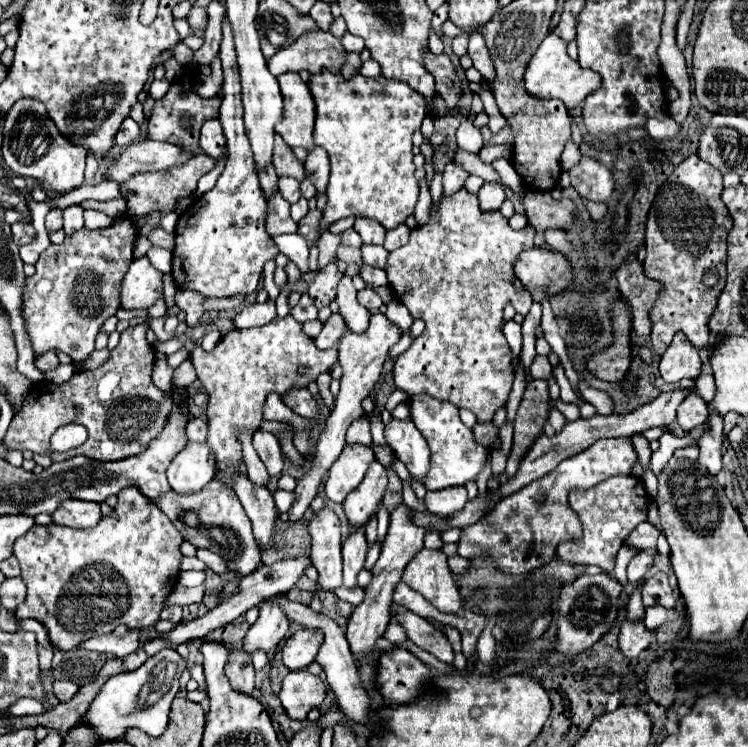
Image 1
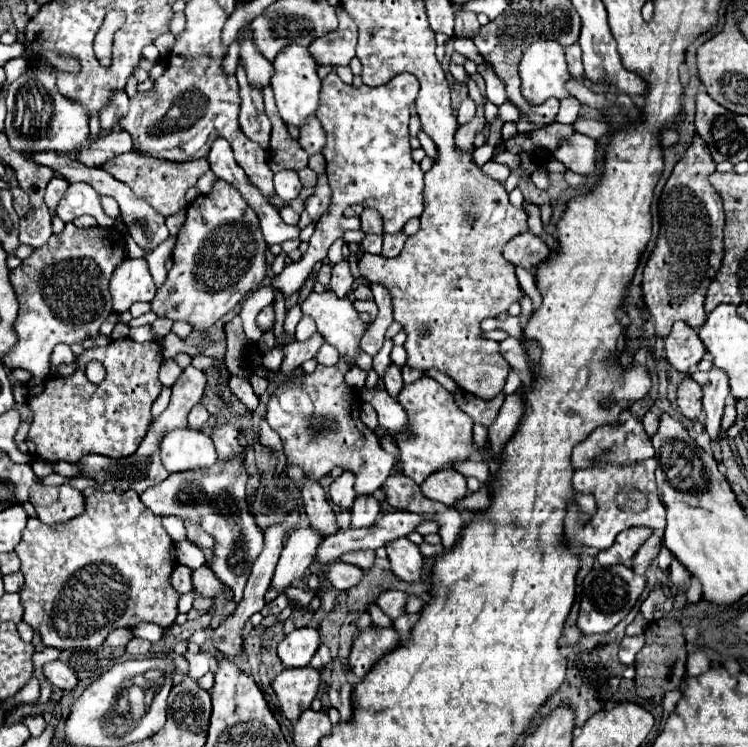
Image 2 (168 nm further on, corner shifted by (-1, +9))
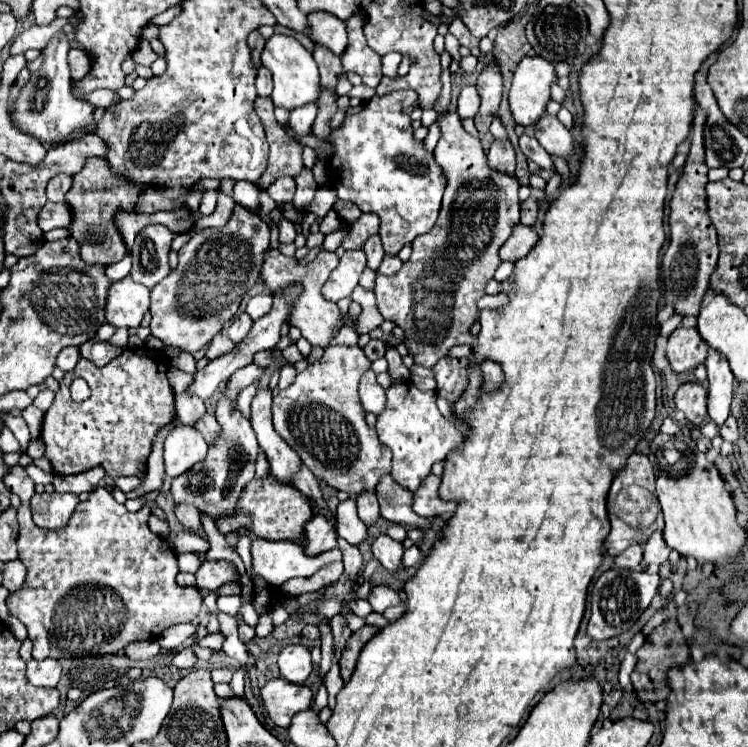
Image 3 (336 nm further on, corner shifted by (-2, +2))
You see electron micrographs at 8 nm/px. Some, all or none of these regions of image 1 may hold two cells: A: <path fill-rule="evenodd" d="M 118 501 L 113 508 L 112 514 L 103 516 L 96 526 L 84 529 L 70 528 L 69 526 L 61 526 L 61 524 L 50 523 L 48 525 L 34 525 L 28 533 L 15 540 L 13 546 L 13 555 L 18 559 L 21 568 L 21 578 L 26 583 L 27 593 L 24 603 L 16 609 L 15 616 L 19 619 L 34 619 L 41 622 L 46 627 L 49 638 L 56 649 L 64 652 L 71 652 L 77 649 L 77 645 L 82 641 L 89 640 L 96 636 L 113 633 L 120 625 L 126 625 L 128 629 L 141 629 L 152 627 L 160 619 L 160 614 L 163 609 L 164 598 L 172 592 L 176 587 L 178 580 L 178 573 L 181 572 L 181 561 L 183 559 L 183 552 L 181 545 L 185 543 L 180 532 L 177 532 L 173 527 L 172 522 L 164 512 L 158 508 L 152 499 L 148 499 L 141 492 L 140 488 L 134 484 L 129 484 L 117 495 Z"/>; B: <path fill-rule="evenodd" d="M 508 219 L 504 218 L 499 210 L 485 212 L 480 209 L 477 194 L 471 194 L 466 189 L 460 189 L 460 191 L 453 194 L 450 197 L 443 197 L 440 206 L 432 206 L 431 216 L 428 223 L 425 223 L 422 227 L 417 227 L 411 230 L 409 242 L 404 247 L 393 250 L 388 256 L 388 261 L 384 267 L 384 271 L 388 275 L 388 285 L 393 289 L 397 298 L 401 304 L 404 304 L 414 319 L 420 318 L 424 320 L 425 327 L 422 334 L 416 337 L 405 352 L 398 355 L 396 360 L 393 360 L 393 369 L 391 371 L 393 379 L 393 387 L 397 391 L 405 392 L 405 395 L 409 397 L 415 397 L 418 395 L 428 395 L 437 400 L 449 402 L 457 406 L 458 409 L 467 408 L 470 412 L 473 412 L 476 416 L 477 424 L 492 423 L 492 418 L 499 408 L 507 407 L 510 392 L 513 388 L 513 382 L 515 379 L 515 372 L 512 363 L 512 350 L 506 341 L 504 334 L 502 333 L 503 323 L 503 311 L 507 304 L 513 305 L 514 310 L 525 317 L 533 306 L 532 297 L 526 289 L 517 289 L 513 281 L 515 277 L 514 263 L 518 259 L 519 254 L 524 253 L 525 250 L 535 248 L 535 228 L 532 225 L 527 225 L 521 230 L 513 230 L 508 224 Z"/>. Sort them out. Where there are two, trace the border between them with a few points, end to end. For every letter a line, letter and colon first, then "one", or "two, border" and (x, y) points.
A: one
B: one

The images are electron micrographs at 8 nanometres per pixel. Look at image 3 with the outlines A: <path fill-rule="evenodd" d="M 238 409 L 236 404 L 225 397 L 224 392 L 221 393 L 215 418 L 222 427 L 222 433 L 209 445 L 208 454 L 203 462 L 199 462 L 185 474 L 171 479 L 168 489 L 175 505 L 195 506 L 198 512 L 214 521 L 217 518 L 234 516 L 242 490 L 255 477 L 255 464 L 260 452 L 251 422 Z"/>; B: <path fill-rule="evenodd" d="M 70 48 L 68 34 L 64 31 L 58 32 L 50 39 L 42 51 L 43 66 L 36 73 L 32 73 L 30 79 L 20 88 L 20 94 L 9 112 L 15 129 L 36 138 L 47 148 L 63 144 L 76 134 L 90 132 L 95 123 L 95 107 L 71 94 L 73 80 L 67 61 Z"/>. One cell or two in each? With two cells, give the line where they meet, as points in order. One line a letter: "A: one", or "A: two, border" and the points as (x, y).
A: one
B: one

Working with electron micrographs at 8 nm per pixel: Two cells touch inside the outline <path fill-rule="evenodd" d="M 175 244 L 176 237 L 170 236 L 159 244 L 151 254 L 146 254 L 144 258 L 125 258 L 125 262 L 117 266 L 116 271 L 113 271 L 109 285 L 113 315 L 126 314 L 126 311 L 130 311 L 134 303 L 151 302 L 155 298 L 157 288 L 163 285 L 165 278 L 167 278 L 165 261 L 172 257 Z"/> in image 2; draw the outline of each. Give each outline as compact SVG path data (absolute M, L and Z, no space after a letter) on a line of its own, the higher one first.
M170 236L163 243L159 244L151 254L144 256L147 261L156 288L163 285L167 278L167 269L165 269L165 261L172 257L172 252L176 244L176 237Z
M125 258L113 271L109 285L113 315L126 314L138 302L151 302L157 288L145 258Z

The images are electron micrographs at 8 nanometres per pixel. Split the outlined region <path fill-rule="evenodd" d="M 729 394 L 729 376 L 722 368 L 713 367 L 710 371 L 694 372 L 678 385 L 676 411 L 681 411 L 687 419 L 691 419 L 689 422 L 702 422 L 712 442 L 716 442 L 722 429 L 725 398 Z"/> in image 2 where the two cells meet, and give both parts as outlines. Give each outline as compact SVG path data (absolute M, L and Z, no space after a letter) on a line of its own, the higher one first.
M720 367L710 371L694 372L692 379L702 387L702 415L699 421L705 426L706 433L712 442L718 441L721 428L721 417L726 407L725 398L730 394L729 376Z
M686 376L677 388L677 413L681 411L689 422L699 420L702 415L702 387L692 377Z

